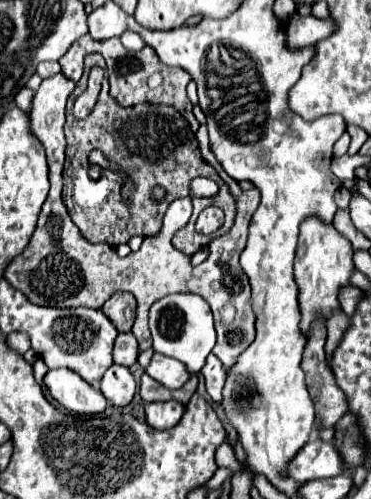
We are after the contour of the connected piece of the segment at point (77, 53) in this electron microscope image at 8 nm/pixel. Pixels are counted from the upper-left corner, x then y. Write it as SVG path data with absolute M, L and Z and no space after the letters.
M90 35L80 37L78 41L74 41L74 45L68 49L68 53L60 59L62 65L62 73L72 79L78 81L82 77L84 71L84 57L88 53L100 53L106 59L108 65L108 77L110 77L110 95L122 105L122 107L132 107L138 103L164 103L164 105L172 105L176 107L182 117L186 117L186 121L190 123L190 129L196 133L200 123L196 121L196 117L192 115L192 103L186 97L186 85L190 81L190 75L184 69L178 67L168 67L164 65L152 47L144 47L140 51L128 51L122 47L118 37L106 39L106 41L94 41Z

